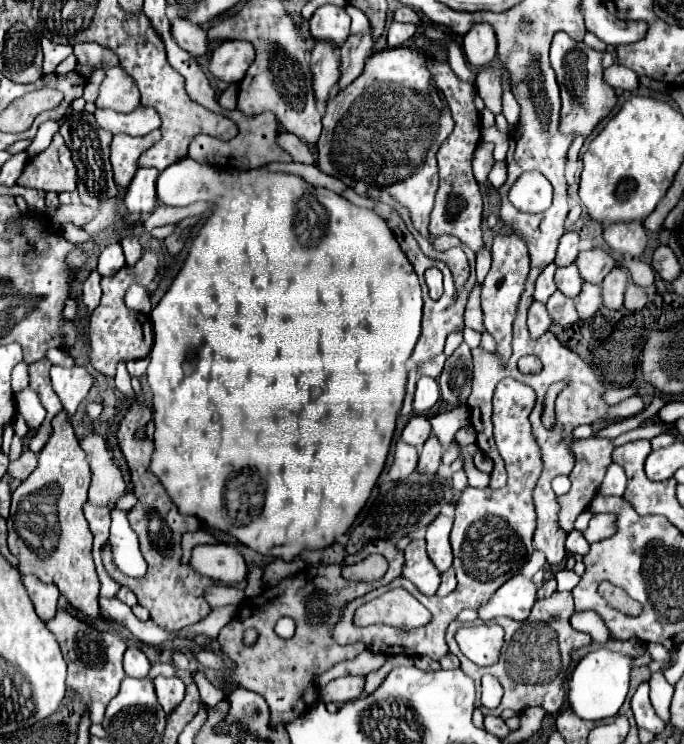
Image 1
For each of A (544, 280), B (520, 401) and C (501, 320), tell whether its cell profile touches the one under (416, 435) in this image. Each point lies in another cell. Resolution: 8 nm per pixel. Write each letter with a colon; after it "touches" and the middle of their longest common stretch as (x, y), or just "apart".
A: apart
B: apart
C: apart

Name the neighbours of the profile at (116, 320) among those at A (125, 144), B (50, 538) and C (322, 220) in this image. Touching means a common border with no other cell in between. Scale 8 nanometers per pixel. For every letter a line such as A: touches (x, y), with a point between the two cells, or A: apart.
A: apart
B: apart
C: touches (152, 334)

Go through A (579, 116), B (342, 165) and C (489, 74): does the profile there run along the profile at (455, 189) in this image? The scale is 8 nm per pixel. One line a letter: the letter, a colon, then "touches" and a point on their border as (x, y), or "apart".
A: apart
B: touches (441, 143)
C: touches (475, 89)

